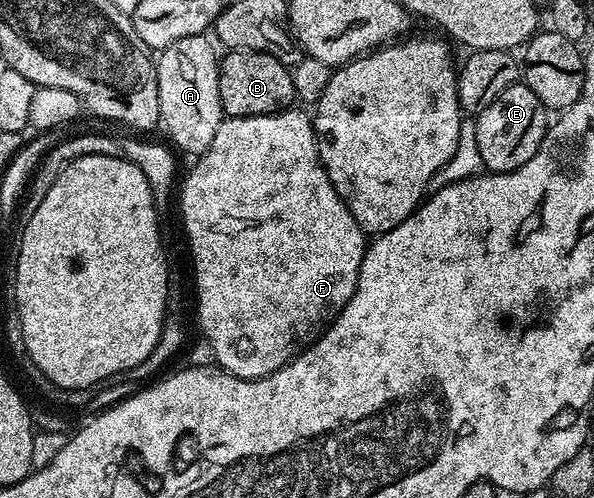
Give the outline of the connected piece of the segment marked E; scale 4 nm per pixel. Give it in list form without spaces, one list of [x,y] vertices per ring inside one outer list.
[[[519,81],[508,85],[508,89],[504,89],[504,93],[500,93],[500,97],[496,97],[496,101],[492,101],[492,105],[488,105],[482,111],[477,112],[473,123],[476,143],[479,146],[477,158],[481,159],[483,168],[490,173],[515,171],[520,169],[520,165],[524,165],[524,161],[532,158],[536,149],[540,149],[540,141],[546,136],[548,112],[546,106],[540,101],[540,97],[536,97],[536,93],[532,93],[532,89],[528,89],[526,82]]]

